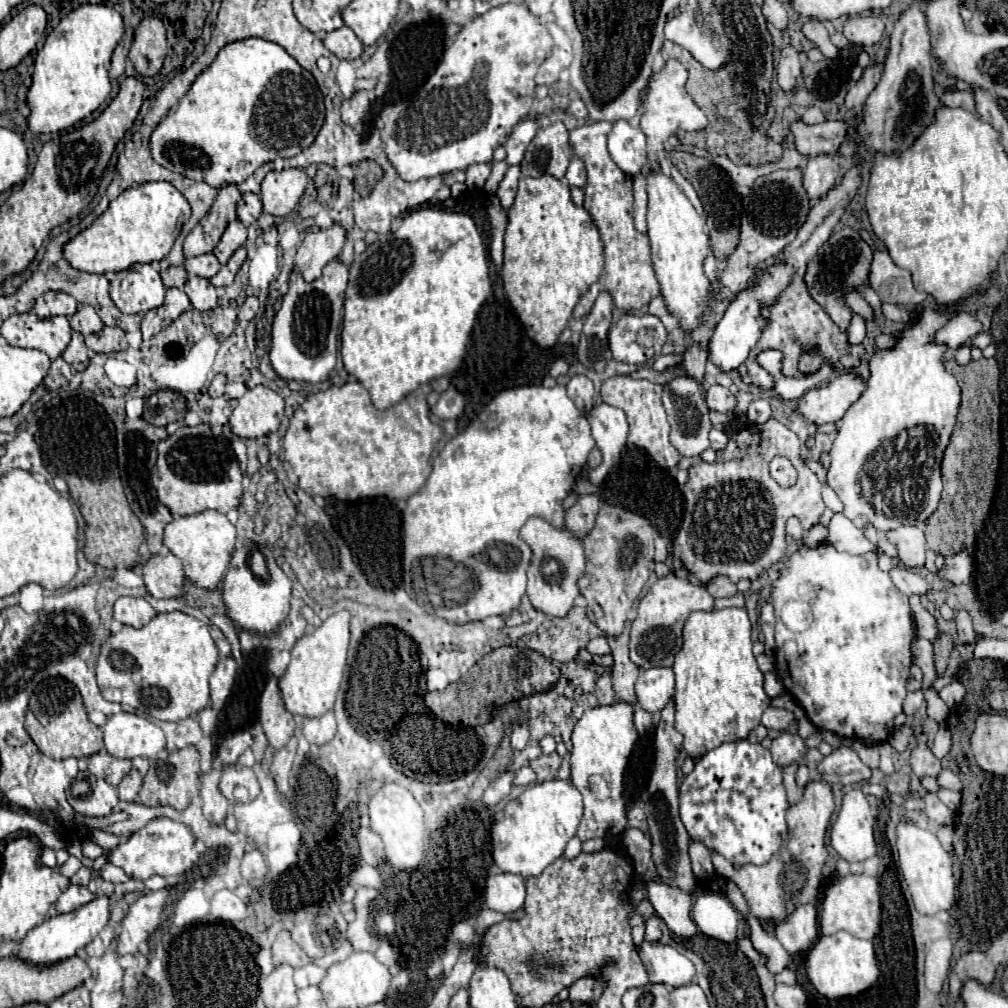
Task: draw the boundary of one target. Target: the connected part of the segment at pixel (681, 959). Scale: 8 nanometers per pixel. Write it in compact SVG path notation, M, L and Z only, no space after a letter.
M644 940L638 946L638 954L646 966L650 982L662 982L668 992L694 978L694 964L672 946Z

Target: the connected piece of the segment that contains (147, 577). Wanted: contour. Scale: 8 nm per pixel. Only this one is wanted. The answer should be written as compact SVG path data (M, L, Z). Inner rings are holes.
M170 554L152 556L142 568L144 584L154 598L178 598L184 594L184 570L180 560Z

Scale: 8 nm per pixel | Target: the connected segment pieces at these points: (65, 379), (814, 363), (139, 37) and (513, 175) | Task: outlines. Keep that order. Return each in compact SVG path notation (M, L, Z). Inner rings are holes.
M56 358L50 364L50 370L44 378L44 384L48 390L58 390L62 386L66 386L72 380L72 368L64 362L64 358Z
M804 354L802 358L800 358L800 370L802 372L806 372L806 374L810 374L810 372L816 372L818 368L820 368L820 356L818 354Z
M144 18L134 32L134 42L128 54L136 72L142 76L156 76L162 68L166 52L168 52L168 42L162 20Z
M510 166L508 172L506 172L506 176L504 176L504 180L502 180L500 186L498 186L496 196L500 198L500 202L502 202L502 206L504 206L506 212L510 212L510 208L512 208L520 174L522 174L522 172L520 172L520 166Z

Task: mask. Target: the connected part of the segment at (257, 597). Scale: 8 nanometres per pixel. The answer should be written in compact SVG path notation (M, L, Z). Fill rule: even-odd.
M238 546L230 558L230 566L222 582L222 598L228 608L228 616L248 632L274 632L290 610L290 580L278 568L274 556L266 556L266 568L266 578L256 576L250 568L250 546Z

